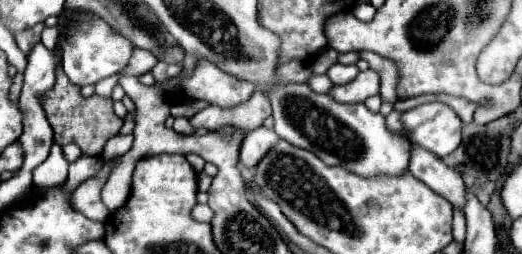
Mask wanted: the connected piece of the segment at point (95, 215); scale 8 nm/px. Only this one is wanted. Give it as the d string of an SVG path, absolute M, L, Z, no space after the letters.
M105 162L103 168L99 170L97 176L85 180L71 196L71 206L73 210L81 212L83 216L87 216L89 220L95 222L105 222L109 216L107 206L101 202L101 190L111 174L112 164Z

